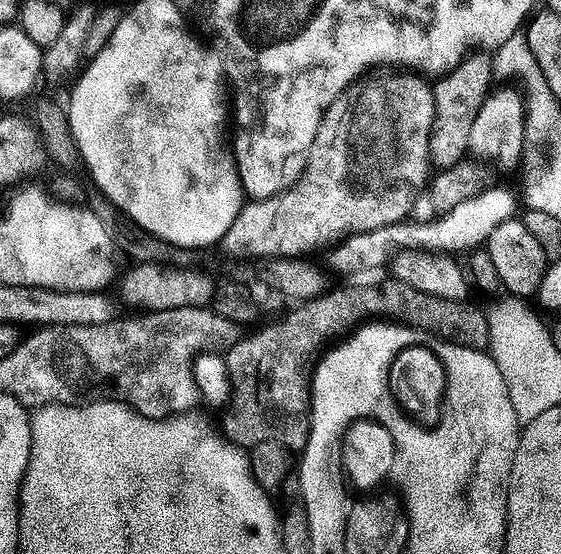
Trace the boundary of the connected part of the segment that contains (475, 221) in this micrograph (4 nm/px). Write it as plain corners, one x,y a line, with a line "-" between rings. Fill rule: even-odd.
492,186
481,194
469,198
453,206
445,213
436,215
436,220
408,219
406,222
381,226
377,230
352,232
330,245
331,253
327,256
326,267
332,273
340,272
343,276
359,278
362,272
383,267
397,250
408,252
426,252
434,254
468,253
480,246
486,245
489,234
501,226
501,222
512,219
515,212
515,196
507,188

